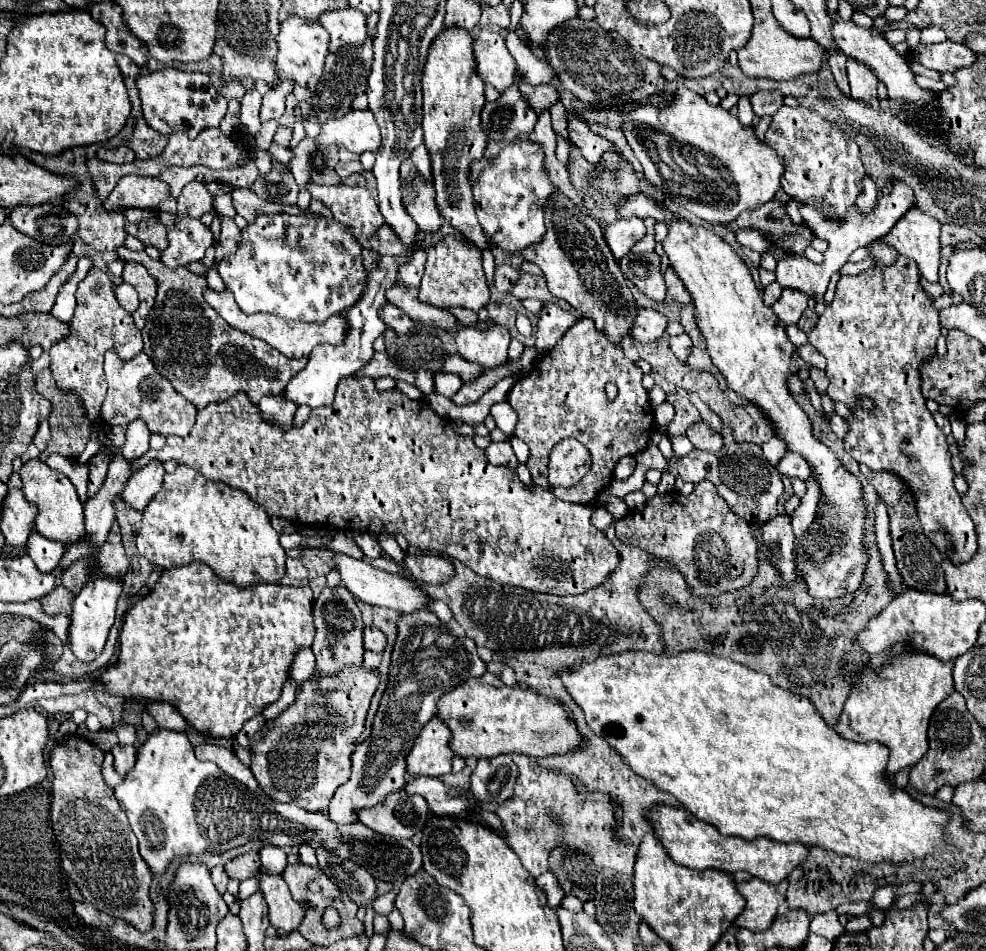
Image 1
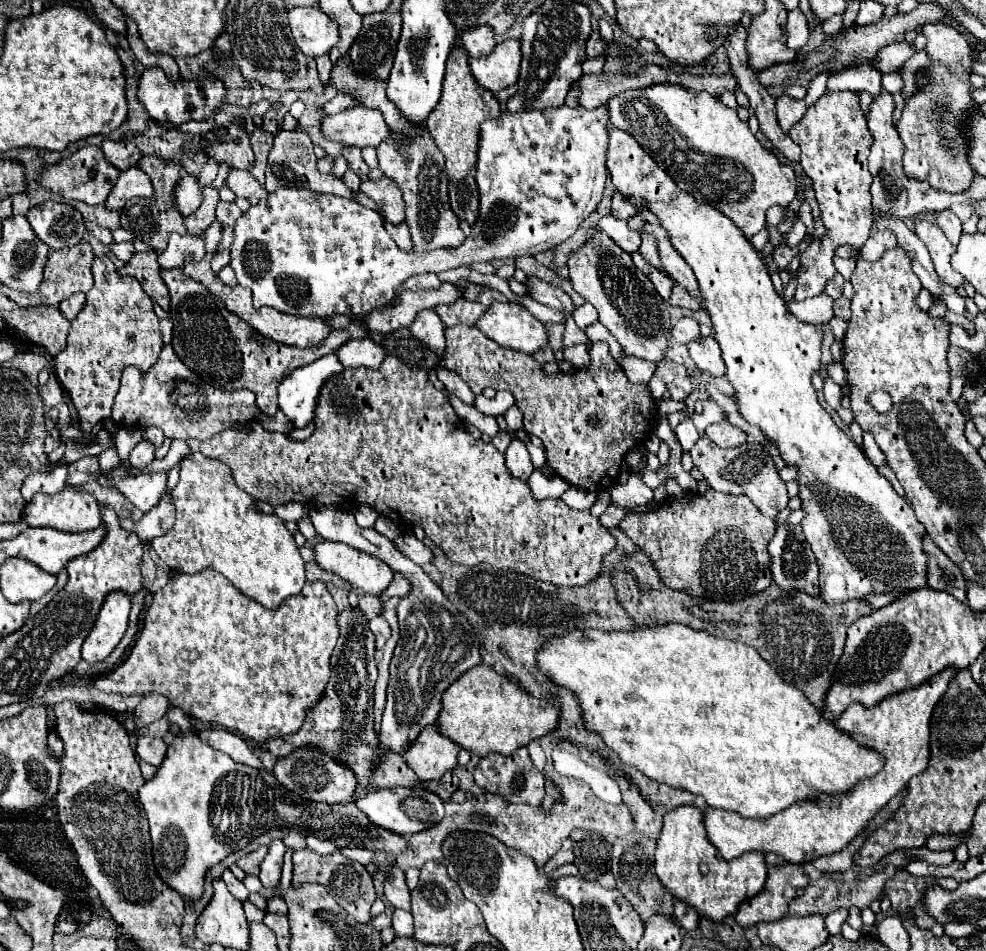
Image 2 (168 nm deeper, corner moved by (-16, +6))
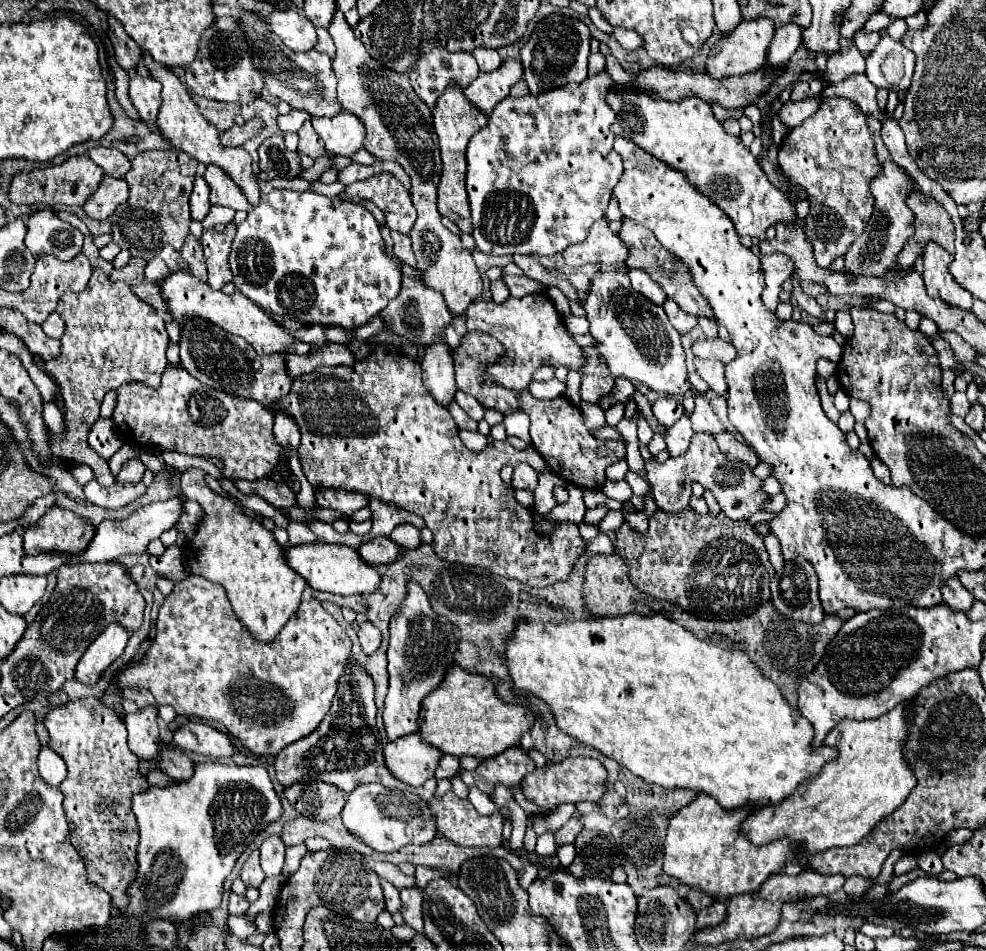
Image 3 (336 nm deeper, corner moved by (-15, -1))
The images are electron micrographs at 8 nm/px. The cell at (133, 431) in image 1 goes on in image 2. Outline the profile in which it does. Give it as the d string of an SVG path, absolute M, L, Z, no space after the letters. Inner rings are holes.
M142 440L140 444L136 444L136 448L128 456L128 464L132 464L132 468L136 470L142 470L152 460L154 460L154 444L148 440Z

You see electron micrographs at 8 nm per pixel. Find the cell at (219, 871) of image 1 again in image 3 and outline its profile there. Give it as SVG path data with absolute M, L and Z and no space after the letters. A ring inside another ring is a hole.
M229 893L229 913L231 915L245 915L245 911L249 909L249 901L245 895L237 895L237 893Z

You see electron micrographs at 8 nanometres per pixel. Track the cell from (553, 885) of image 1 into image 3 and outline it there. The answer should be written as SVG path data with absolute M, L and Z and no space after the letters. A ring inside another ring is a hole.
M573 845L561 847L561 849L557 851L557 859L559 859L559 865L561 865L563 869L567 869L567 867L571 865L571 861L575 859L575 847L573 847Z

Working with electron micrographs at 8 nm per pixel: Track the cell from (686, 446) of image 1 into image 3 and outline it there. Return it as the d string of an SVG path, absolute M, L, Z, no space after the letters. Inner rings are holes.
M681 417L673 427L665 429L665 443L671 457L679 457L689 447L689 441L693 437L693 429L687 417Z

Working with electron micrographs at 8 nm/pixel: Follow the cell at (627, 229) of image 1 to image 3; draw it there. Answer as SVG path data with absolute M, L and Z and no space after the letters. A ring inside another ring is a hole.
M603 217L593 223L585 241L563 251L563 259L569 267L579 267L585 263L623 265L623 259L627 259L627 245L619 239L615 231L609 229L607 219Z

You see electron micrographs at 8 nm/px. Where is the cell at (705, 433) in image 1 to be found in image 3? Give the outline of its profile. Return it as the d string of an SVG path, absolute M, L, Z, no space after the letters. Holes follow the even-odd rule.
M719 433L715 435L715 441L721 449L721 453L727 457L727 459L739 459L751 467L755 467L759 463L759 457L755 457L755 451L747 445L747 443L741 443L737 441L731 433Z

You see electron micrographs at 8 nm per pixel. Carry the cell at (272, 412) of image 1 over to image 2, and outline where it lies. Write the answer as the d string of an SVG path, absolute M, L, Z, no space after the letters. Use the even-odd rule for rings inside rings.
M172 346L162 348L158 362L148 372L142 372L132 366L128 366L122 372L120 390L114 398L112 419L122 427L126 427L128 422L132 426L133 422L138 422L140 428L158 426L164 432L164 436L170 440L176 440L176 438L206 440L226 428L250 428L254 422L260 422L262 428L266 428L268 432L286 434L286 432L294 430L290 420L280 410L272 418L266 416L256 406L252 392L248 392L248 390L226 392L226 390L218 390L218 388L210 386L208 382L200 380L174 354Z

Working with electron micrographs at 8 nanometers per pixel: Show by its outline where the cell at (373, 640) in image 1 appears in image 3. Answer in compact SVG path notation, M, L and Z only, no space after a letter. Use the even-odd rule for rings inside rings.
M367 621L359 627L359 641L361 641L361 647L363 647L365 655L371 655L381 645L381 631L373 623Z

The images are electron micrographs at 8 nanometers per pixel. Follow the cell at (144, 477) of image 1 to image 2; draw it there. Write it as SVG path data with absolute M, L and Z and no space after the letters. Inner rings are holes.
M150 472L150 474L134 474L122 480L110 480L106 476L98 476L98 484L104 488L116 488L124 494L136 508L148 512L166 492L166 472Z

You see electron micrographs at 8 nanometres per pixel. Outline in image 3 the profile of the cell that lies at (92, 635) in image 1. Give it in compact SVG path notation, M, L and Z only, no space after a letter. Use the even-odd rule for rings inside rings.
M111 623L79 659L75 677L85 685L95 685L99 675L123 653L129 641L129 631L121 623Z

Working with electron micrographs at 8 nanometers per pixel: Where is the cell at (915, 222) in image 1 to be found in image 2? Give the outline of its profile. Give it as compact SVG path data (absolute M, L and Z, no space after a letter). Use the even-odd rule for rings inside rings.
M918 220L916 222L916 236L928 248L938 278L952 288L964 288L964 278L950 266L950 256L956 248L948 242L944 232L940 228L936 228L936 224L932 224L932 222Z

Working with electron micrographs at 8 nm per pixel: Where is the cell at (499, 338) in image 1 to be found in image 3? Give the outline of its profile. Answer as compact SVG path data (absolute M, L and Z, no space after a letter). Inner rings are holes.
M525 295L523 299L509 297L505 303L495 301L475 301L465 311L467 331L485 331L503 343L507 359L495 367L491 367L489 375L503 387L513 391L523 391L531 383L531 375L537 367L549 365L567 365L569 369L577 369L583 363L581 347L567 335L561 315L557 313L553 301L539 295Z

